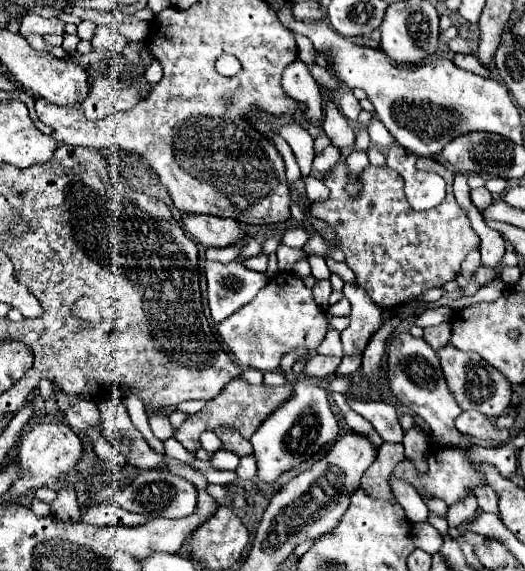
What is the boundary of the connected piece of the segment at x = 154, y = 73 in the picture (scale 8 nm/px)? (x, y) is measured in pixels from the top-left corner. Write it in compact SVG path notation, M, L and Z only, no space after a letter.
M151 56L151 64L149 64L149 68L145 70L145 80L147 80L149 84L157 84L157 82L161 80L161 76L163 76L161 62L159 62L159 60L155 60L155 58Z

